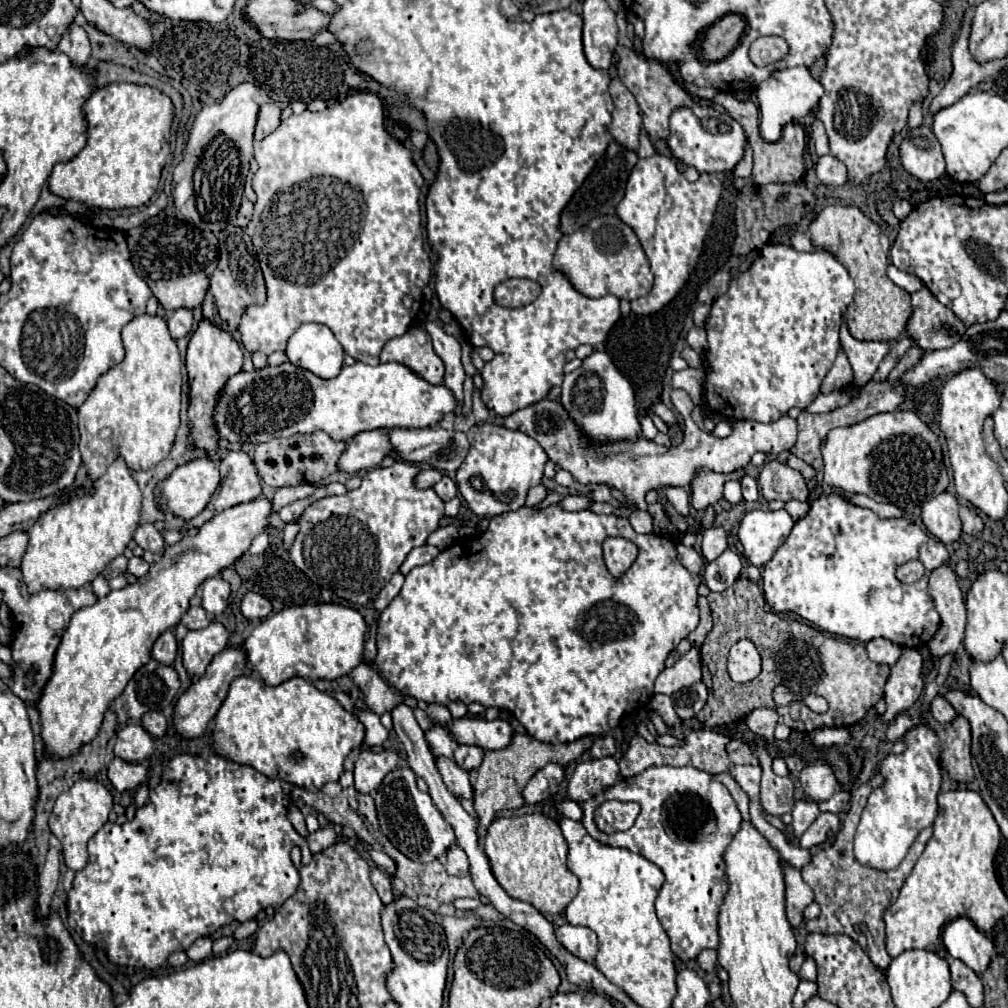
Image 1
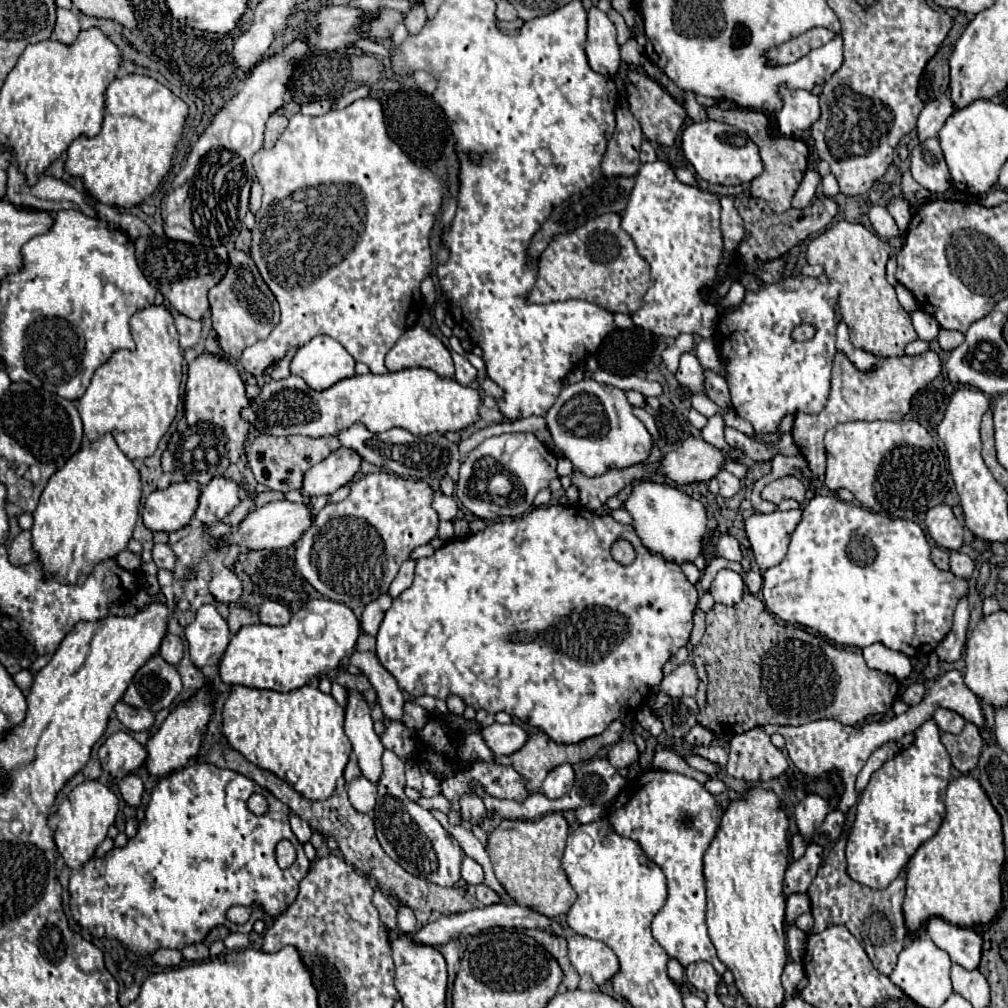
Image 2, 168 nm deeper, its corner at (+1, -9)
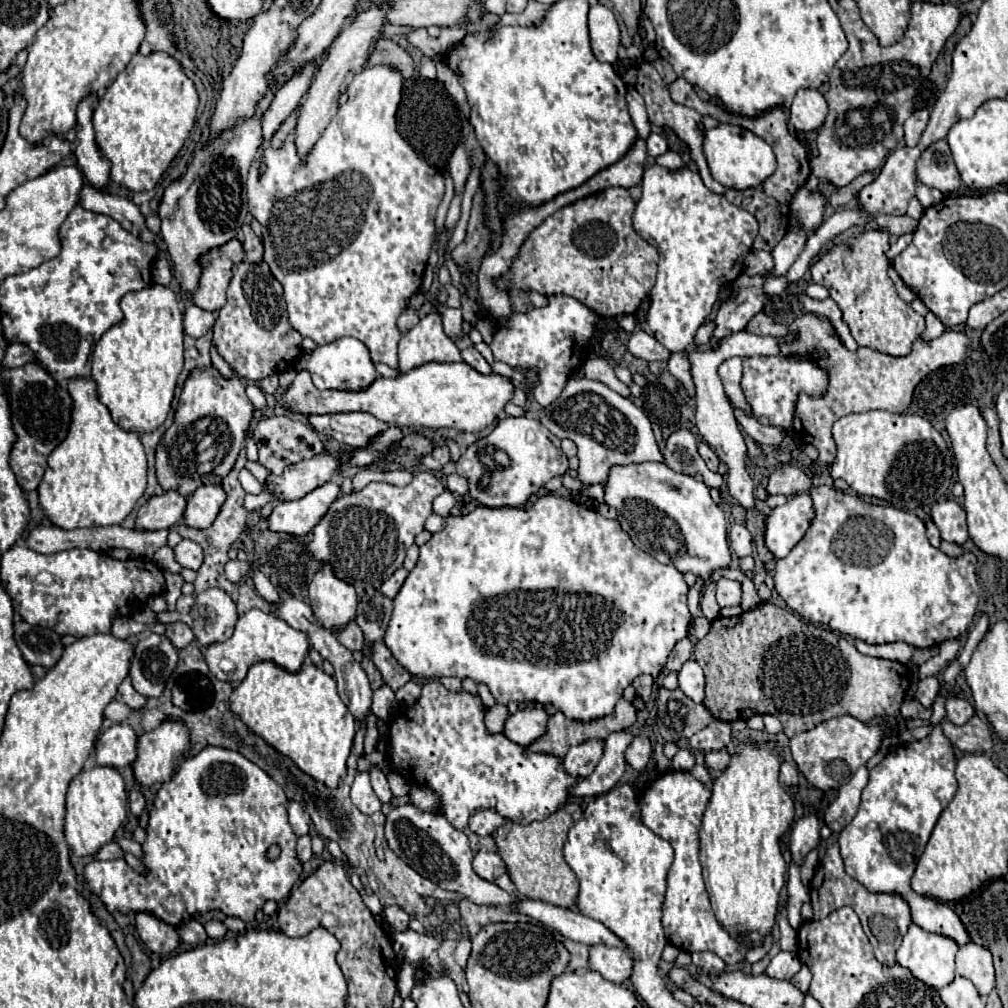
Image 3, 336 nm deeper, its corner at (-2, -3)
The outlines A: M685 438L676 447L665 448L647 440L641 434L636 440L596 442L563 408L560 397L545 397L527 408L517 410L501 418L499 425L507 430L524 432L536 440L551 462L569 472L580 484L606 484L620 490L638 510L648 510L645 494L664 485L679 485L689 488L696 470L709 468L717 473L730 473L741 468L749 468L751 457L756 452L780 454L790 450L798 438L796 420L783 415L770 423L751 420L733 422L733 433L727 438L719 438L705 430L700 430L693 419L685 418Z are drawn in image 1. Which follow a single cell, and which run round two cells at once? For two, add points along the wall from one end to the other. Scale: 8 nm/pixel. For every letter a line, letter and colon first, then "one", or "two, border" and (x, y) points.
A: one

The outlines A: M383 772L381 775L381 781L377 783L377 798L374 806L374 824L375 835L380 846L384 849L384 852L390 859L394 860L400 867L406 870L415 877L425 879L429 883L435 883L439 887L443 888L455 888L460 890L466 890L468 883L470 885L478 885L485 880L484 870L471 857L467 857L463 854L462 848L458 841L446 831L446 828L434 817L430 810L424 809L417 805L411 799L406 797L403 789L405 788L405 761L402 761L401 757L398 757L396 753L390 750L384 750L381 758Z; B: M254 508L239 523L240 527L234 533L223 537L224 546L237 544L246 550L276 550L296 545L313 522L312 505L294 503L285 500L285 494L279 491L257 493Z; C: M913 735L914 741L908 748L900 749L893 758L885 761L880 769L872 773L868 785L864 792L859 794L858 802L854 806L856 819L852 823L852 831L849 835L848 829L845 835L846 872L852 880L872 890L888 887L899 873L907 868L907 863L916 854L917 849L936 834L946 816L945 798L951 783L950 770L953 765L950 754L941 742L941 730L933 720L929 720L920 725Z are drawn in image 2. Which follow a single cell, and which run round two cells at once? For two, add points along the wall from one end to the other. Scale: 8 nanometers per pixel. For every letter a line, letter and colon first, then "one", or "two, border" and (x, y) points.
A: two, border (464, 855), (460, 864), (460, 875), (468, 882)
B: two, border (284, 500), (273, 500), (262, 506), (254, 507)
C: one

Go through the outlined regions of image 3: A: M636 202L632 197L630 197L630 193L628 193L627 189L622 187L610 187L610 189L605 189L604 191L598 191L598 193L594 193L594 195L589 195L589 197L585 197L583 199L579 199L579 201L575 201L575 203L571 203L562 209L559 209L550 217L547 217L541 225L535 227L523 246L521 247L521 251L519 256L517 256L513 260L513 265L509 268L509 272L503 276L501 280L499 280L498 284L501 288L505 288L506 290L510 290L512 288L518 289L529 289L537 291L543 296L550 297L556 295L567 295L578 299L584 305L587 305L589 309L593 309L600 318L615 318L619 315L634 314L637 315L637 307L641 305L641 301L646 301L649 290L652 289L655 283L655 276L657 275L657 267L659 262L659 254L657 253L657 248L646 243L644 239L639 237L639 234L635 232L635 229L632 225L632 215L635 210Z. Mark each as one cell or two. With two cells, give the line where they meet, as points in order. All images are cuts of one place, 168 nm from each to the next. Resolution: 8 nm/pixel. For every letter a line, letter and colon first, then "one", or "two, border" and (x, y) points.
A: one

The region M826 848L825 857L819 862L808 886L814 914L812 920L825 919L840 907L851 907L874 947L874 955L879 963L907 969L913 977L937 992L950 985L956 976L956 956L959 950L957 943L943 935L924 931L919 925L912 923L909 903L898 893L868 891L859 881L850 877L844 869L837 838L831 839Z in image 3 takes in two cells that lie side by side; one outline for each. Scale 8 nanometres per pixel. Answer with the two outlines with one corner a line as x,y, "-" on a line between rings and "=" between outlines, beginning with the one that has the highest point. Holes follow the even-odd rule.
837,838
828,843
825,857
821,859
813,876
810,890
810,905
814,914
812,920
825,919
840,907
851,907
860,919
863,930
867,934
877,961
883,965
896,966
896,951
902,943
909,925
912,923
911,908
905,898
898,893
875,893
850,877
844,869
=
915,923
909,925
906,935
899,948
896,951
896,964
900,968
909,970
913,977
919,979
927,987
936,989
940,992
942,989
950,985
956,976
956,956
959,947
955,941
944,937
943,935
936,935
924,931

